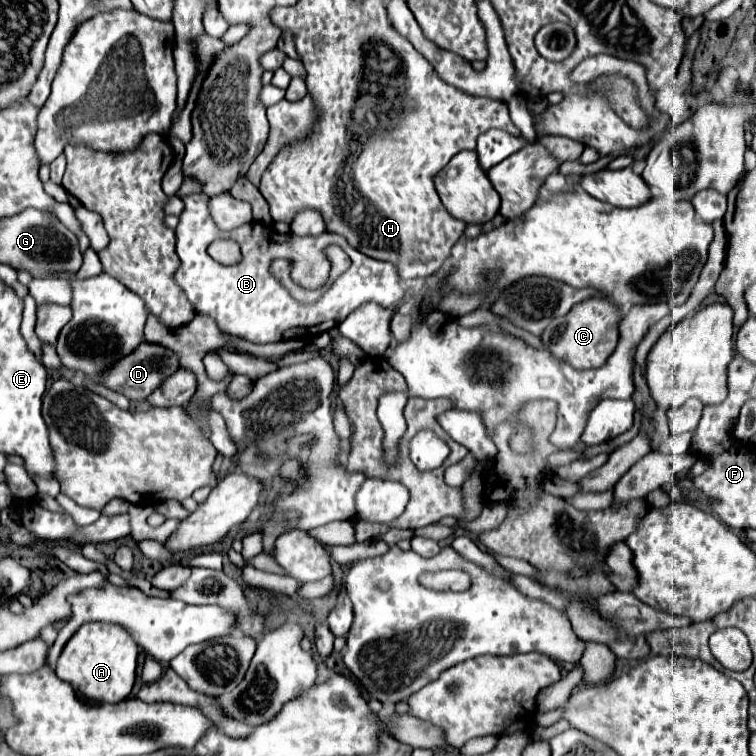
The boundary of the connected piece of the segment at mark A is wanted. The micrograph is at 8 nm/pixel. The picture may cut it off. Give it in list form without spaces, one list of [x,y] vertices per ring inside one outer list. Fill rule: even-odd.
[[[89,622],[83,624],[65,644],[55,674],[65,682],[73,684],[73,688],[89,700],[99,700],[101,704],[121,702],[129,696],[133,688],[137,654],[139,646],[129,630],[119,624]]]

